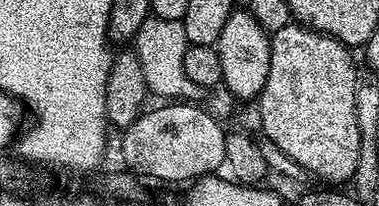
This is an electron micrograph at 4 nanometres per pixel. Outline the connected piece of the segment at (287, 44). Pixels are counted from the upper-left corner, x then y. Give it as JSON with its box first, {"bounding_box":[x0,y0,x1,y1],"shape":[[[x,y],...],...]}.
{"bounding_box":[257,24,361,184],"shape":[[[292,24],[271,34],[269,80],[265,80],[265,88],[257,99],[259,122],[263,125],[262,137],[273,140],[281,152],[285,152],[289,159],[295,160],[311,176],[319,177],[323,184],[350,183],[357,172],[361,136],[357,132],[355,103],[357,73],[351,54],[352,51],[342,42],[308,26]]]}

